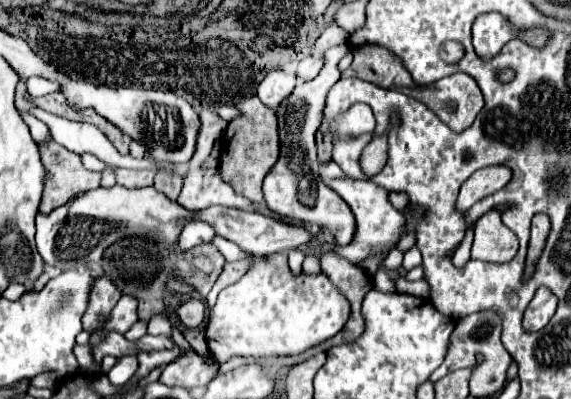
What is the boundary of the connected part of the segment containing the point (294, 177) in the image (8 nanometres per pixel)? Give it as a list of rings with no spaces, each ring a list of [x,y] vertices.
[[[342,43],[342,45],[336,45],[326,51],[325,65],[318,73],[318,77],[296,85],[296,89],[290,93],[290,97],[286,97],[286,101],[282,101],[282,105],[276,109],[278,135],[280,135],[280,157],[278,157],[278,163],[274,165],[274,169],[270,169],[270,173],[266,175],[264,187],[262,187],[266,205],[274,213],[288,217],[288,219],[296,219],[296,221],[326,225],[334,231],[336,243],[342,247],[352,241],[354,229],[356,229],[356,219],[354,219],[354,213],[348,207],[348,203],[342,201],[342,197],[338,197],[338,193],[334,193],[320,179],[320,173],[318,173],[320,165],[316,159],[314,133],[320,125],[320,113],[324,109],[326,93],[340,79],[338,64],[348,53],[348,49],[350,49],[349,44]]]

